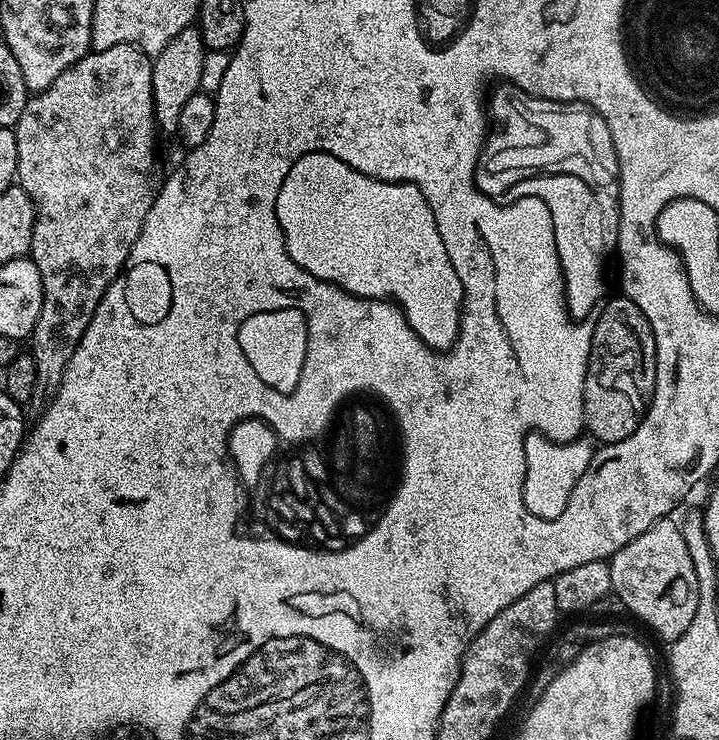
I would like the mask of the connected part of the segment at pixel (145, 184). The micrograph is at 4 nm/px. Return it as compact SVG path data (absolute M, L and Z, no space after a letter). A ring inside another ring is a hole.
M133 44L110 46L110 50L102 50L101 52L89 50L82 59L74 62L74 66L70 66L62 74L58 74L58 78L54 78L54 82L50 82L50 86L46 86L46 90L29 95L26 110L22 110L22 118L18 118L14 131L18 142L16 180L18 186L22 190L26 190L36 211L30 259L34 262L34 266L38 266L38 274L42 274L42 310L38 314L38 322L30 337L30 345L32 344L30 355L34 358L34 366L36 367L36 385L30 404L31 407L34 406L36 410L40 410L47 406L56 395L56 390L62 382L62 374L74 354L77 342L82 338L86 326L90 326L90 318L94 318L94 310L98 306L98 302L102 302L106 290L124 268L126 258L142 230L144 219L152 205L154 195L152 167L156 164L156 136L158 137L154 98L152 97L152 60L141 48L136 48Z

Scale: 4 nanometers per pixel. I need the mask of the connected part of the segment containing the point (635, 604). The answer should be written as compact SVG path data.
M665 518L654 522L650 530L638 534L622 550L615 552L608 565L612 579L612 592L617 596L642 623L648 628L653 628L665 642L677 640L686 634L687 627L694 618L694 610L698 610L698 598L702 595L698 569L694 562L690 562L690 550L686 550L686 541L682 539L682 530L675 519Z

